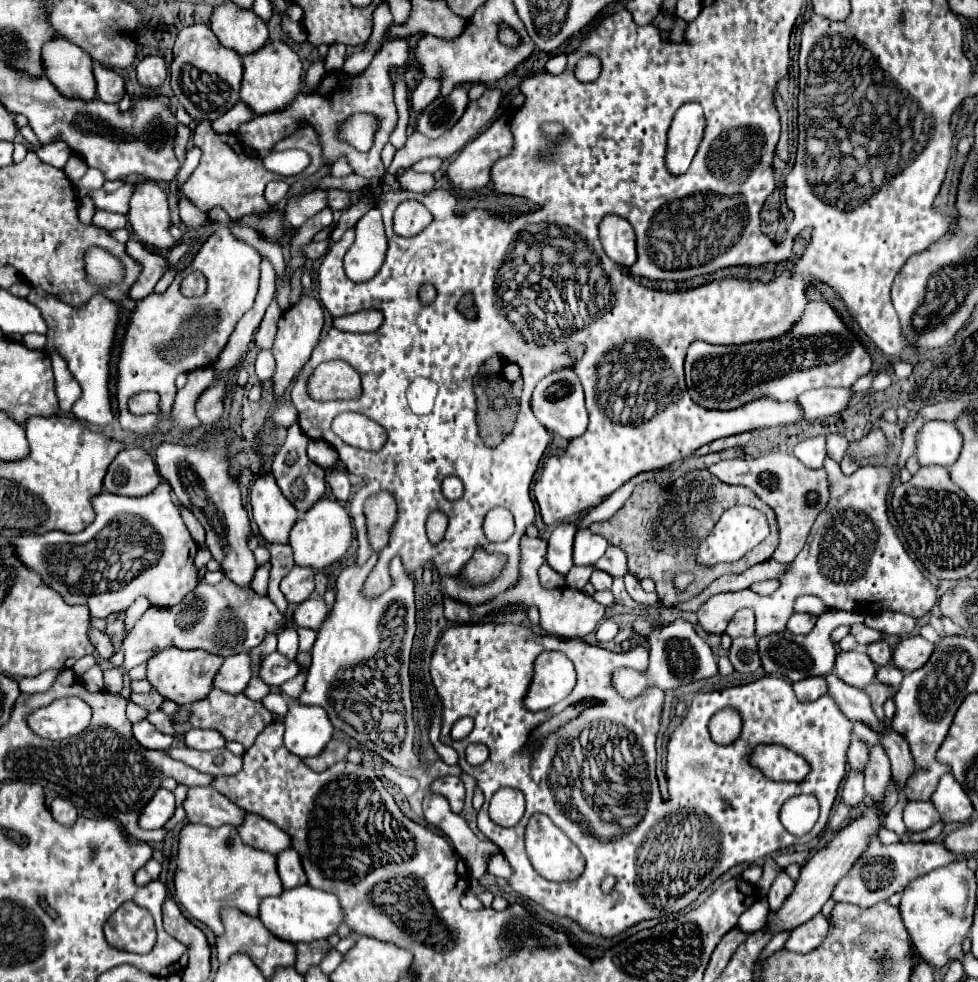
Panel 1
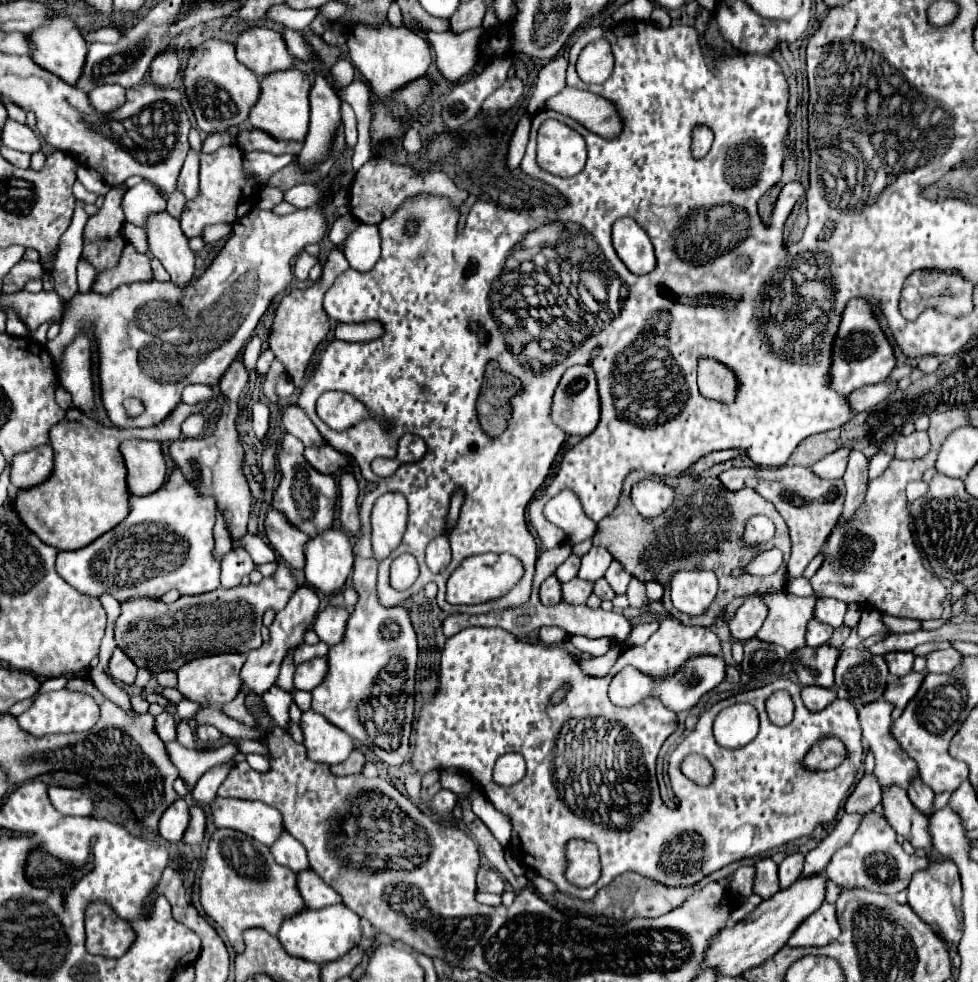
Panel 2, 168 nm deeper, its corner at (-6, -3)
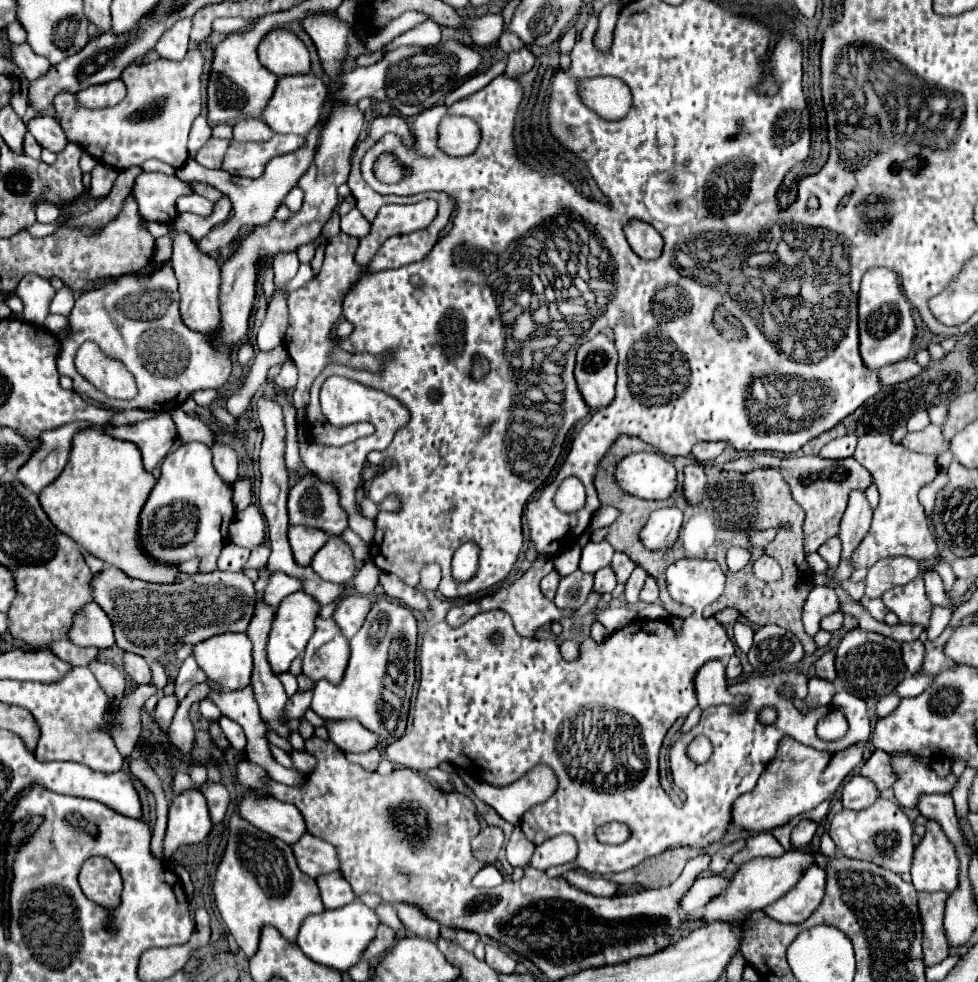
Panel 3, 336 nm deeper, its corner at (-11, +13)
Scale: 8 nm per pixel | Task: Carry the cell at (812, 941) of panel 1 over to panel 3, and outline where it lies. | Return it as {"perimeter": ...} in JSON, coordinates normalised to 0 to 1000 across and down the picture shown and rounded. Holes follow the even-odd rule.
{"perimeter":[[[829,882],[821,890],[817,900],[809,908],[805,908],[805,912],[797,914],[792,921],[782,925],[782,931],[801,941],[819,941],[837,925],[844,912],[844,900],[844,884]]]}

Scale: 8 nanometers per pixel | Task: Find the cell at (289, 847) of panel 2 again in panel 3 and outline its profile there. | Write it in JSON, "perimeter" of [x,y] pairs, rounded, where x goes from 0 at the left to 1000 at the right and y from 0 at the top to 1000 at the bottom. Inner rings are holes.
{"perimeter":[[[312,847],[298,864],[304,874],[306,884],[310,888],[314,888],[314,892],[318,892],[318,894],[347,886],[343,864],[336,857],[324,853],[316,847]]]}

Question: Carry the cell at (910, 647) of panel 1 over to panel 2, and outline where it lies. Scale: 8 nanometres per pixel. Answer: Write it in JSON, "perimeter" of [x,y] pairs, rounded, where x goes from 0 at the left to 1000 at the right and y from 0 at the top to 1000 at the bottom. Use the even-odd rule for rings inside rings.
{"perimeter":[[[975,660],[951,664],[947,670],[949,670],[947,682],[955,686],[971,686],[975,684],[975,680],[980,680],[980,676],[984,676],[984,666]]]}

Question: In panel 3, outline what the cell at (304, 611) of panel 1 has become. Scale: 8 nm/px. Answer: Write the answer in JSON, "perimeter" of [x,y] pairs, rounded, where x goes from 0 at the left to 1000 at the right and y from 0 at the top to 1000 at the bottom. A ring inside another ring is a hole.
{"perimeter":[[[355,607],[345,613],[345,619],[338,629],[345,633],[353,650],[359,652],[367,644],[379,615],[381,613],[375,607]]]}

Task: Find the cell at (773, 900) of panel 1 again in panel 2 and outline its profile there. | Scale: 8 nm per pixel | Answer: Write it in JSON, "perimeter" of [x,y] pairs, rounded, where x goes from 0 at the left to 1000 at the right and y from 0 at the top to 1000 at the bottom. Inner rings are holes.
{"perimeter":[[[812,868],[800,876],[798,880],[798,904],[800,906],[816,896],[816,892],[820,890],[820,882],[822,882],[822,870],[818,868]]]}

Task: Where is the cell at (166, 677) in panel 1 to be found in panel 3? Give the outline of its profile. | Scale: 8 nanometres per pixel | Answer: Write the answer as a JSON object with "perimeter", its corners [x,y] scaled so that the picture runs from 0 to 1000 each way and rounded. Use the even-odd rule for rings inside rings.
{"perimeter":[[[228,646],[218,648],[210,654],[197,658],[197,670],[201,672],[203,680],[212,686],[216,697],[222,697],[226,703],[244,703],[255,699],[259,670],[257,670],[257,652],[253,646]]]}

